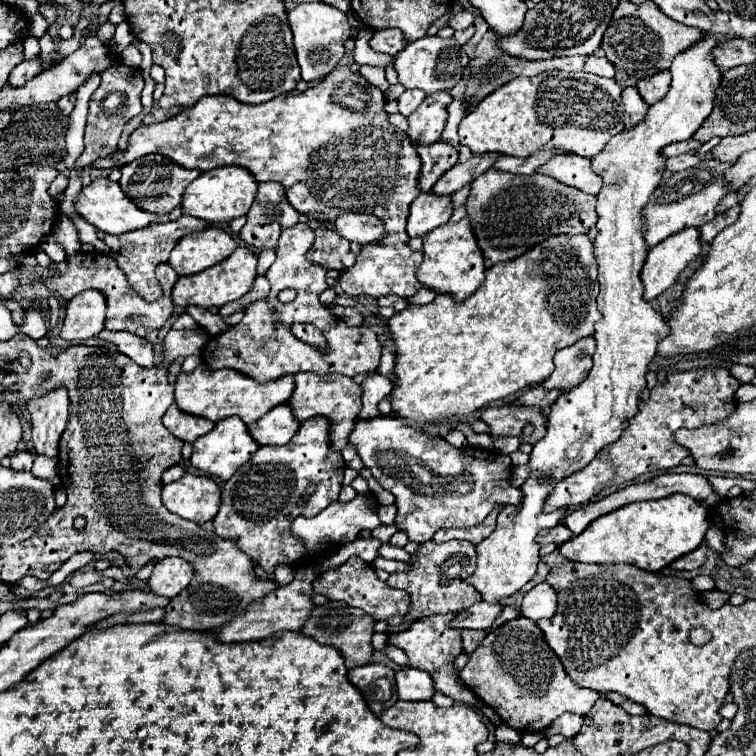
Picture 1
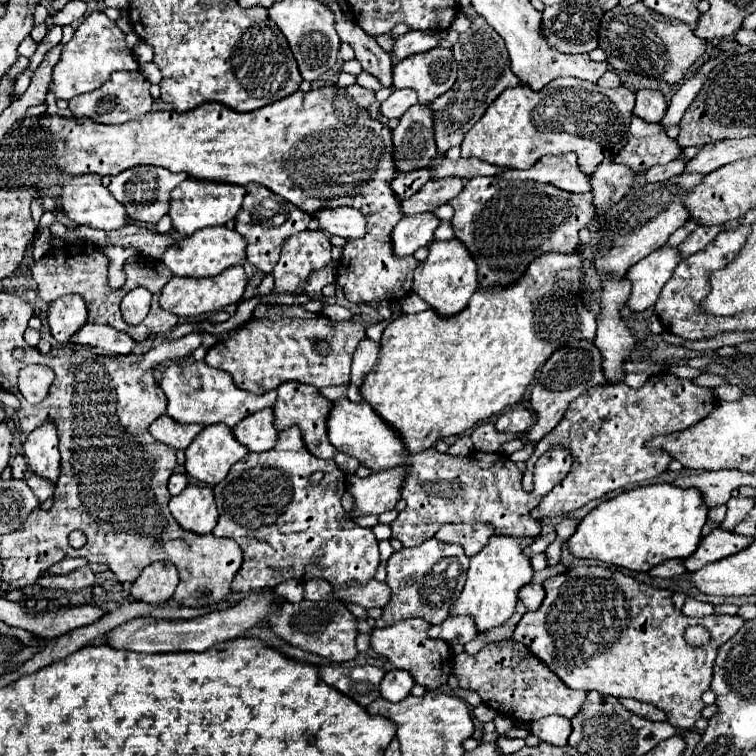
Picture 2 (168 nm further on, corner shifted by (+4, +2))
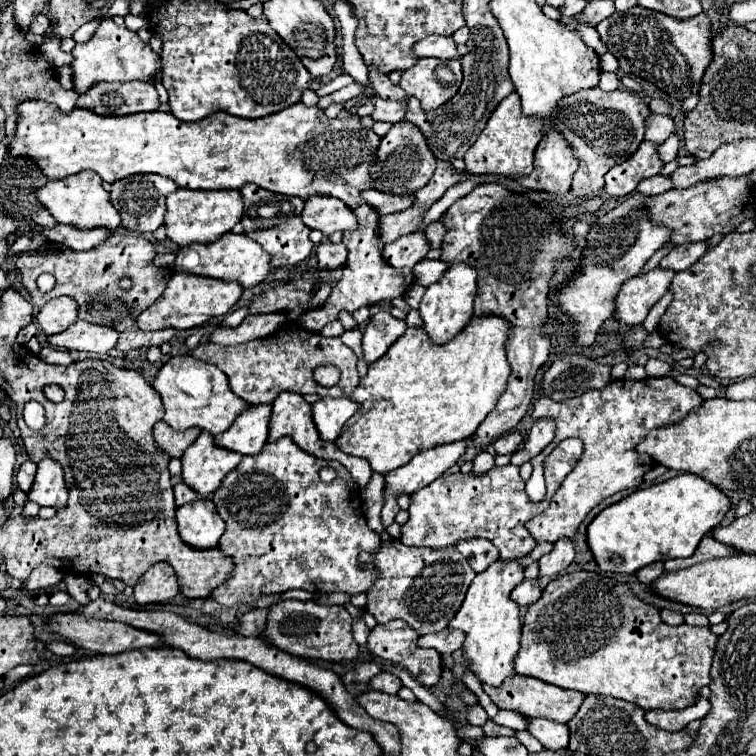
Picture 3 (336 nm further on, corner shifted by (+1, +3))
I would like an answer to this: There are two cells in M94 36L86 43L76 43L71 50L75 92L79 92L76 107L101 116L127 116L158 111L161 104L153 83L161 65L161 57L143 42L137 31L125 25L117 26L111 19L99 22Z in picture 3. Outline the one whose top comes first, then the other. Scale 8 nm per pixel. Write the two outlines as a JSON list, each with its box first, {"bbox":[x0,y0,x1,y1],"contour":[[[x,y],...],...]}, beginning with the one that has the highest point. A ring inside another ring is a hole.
[{"bbox":[71,19,161,94],"contour":[[[111,19],[99,22],[94,36],[86,43],[76,43],[71,50],[74,61],[71,62],[75,92],[82,94],[91,86],[101,82],[131,82],[146,81],[155,83],[156,74],[161,65],[161,57],[143,42],[137,31],[130,30],[125,25],[117,26]]]},{"bbox":[76,81,161,116],"contour":[[[146,81],[101,82],[79,94],[76,107],[101,116],[127,116],[158,111],[161,104],[153,83]]]}]

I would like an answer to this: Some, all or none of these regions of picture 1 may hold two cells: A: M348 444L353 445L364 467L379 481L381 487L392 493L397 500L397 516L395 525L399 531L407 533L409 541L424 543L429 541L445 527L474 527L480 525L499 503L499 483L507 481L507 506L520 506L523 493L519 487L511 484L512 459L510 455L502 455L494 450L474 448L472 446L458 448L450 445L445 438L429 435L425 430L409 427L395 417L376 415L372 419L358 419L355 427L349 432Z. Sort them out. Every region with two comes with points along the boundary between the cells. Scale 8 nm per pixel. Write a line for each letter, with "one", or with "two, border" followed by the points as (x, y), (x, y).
A: one

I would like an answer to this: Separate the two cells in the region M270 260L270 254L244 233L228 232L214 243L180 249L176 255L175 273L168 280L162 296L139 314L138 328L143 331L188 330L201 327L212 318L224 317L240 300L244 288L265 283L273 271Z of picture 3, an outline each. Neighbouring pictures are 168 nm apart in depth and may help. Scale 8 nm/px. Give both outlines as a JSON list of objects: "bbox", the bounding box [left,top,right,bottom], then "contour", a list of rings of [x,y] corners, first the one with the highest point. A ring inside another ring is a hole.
[{"bbox":[175,232,273,289],"contour":[[[228,232],[214,243],[195,244],[180,249],[176,255],[175,271],[221,280],[223,283],[237,283],[242,289],[251,289],[265,283],[264,280],[273,271],[270,260],[270,254],[264,251],[258,242],[251,240],[244,233]]]},{"bbox":[137,271,242,331],"contour":[[[175,271],[168,280],[162,296],[139,314],[137,326],[143,331],[177,331],[201,327],[212,318],[221,318],[230,313],[232,307],[240,300],[242,290],[237,283],[223,283],[221,280]]]}]

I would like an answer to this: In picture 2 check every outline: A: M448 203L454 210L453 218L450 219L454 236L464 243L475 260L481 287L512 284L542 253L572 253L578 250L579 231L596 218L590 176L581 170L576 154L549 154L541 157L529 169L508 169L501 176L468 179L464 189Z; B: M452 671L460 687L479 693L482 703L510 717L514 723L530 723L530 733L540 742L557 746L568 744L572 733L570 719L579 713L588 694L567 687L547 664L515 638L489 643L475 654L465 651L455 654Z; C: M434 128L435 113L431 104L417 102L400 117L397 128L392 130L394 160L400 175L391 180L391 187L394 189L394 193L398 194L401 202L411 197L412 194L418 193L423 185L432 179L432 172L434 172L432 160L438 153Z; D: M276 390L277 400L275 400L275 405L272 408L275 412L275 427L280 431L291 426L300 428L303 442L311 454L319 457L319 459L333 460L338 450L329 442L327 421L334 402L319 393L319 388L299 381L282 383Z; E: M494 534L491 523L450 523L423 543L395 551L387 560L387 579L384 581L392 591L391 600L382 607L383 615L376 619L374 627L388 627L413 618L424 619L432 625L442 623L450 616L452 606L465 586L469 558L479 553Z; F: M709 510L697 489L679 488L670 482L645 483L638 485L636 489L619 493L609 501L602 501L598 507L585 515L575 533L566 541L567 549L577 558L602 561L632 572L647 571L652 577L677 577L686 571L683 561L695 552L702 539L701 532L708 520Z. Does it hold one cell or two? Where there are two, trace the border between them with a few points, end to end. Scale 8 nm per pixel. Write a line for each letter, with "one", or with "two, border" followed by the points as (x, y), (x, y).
A: two, border (500, 176), (510, 180), (531, 179), (538, 182), (548, 182), (571, 192), (591, 192)
B: two, border (569, 719), (566, 716), (553, 713), (535, 719), (530, 723)
C: two, border (432, 165), (416, 168), (400, 172)
D: one
E: two, border (433, 536), (444, 542), (458, 544), (470, 557)
F: two, border (683, 560), (681, 558), (667, 558), (647, 571)

